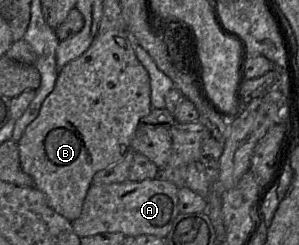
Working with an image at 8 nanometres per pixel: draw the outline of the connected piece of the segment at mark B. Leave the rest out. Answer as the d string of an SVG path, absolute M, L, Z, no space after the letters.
M128 31L97 33L88 50L59 71L53 90L17 142L20 166L33 179L33 187L45 195L50 208L70 222L80 216L94 174L124 158L141 119L152 110L149 74L136 56L135 44Z

